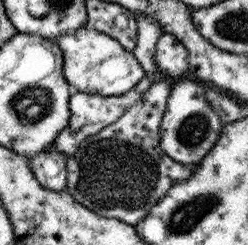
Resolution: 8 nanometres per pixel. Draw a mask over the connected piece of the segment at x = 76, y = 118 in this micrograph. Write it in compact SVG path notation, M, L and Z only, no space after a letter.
M145 75L132 89L128 89L122 95L101 96L90 95L86 92L70 92L68 101L69 120L67 125L56 136L52 150L63 153L66 156L74 153L80 140L86 139L90 135L97 135L104 127L113 124L122 116L122 112L130 109L132 104L142 98L142 93L150 87L150 84L152 84L152 78Z

